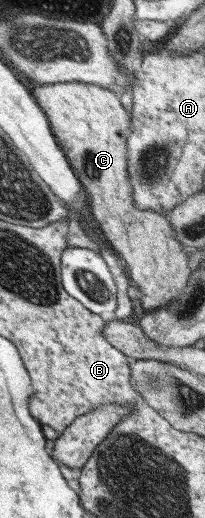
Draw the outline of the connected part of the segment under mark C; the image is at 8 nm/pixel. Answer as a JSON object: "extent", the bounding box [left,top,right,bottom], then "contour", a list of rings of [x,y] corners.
{"extent":[35,81,189,312],"contour":[[[65,81],[37,87],[35,97],[39,97],[38,105],[49,119],[50,129],[58,145],[63,145],[63,153],[67,153],[67,161],[71,161],[71,169],[82,184],[88,209],[99,227],[100,237],[105,245],[111,245],[114,253],[121,257],[119,264],[122,264],[124,273],[127,273],[126,277],[136,283],[143,295],[143,310],[149,312],[169,305],[189,282],[187,255],[181,251],[181,242],[175,237],[173,226],[165,215],[153,210],[139,210],[134,204],[133,186],[130,179],[127,179],[128,171],[125,171],[125,137],[130,135],[129,115],[119,105],[119,99],[115,97],[115,93],[99,85]]]}

